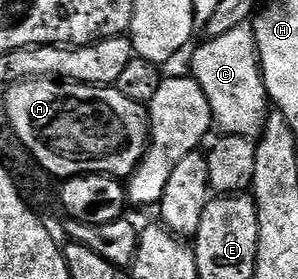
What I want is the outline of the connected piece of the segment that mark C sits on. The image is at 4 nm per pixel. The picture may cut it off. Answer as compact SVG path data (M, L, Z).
M251 23L237 25L237 29L222 37L207 39L191 55L190 74L201 85L209 101L214 130L223 135L236 135L258 140L269 114L267 86L259 68L259 50L255 44L255 28Z

